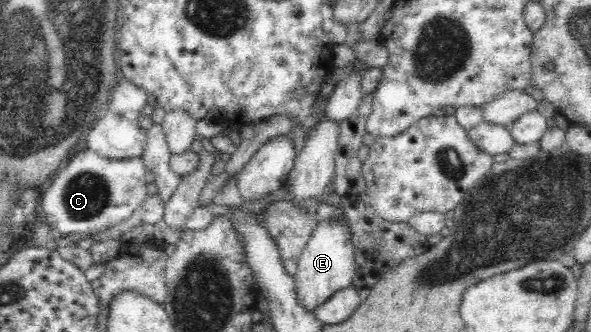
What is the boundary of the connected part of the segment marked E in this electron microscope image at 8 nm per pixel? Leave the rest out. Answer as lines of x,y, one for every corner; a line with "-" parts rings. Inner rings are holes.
334,215
319,222
311,237
301,250
297,271
294,274
296,293
304,307
313,311
318,304
328,299
334,291
352,282
356,270
355,248
352,231
347,219

